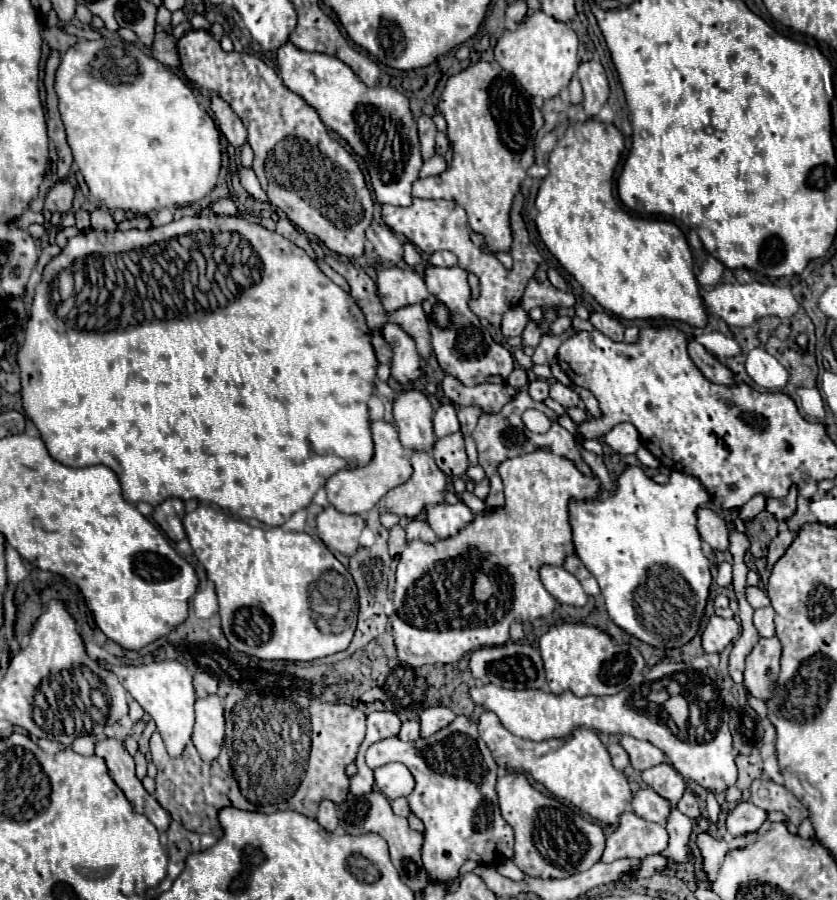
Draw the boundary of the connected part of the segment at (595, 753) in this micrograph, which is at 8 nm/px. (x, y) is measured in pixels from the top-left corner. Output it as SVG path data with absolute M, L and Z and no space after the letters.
M483 710L479 714L477 726L479 736L485 740L499 766L509 766L511 770L531 774L551 794L573 802L583 812L605 824L617 824L621 812L627 810L631 800L631 786L625 776L613 768L607 748L593 730L575 728L567 738L551 738L545 742L521 740L507 732L497 716L489 710Z

